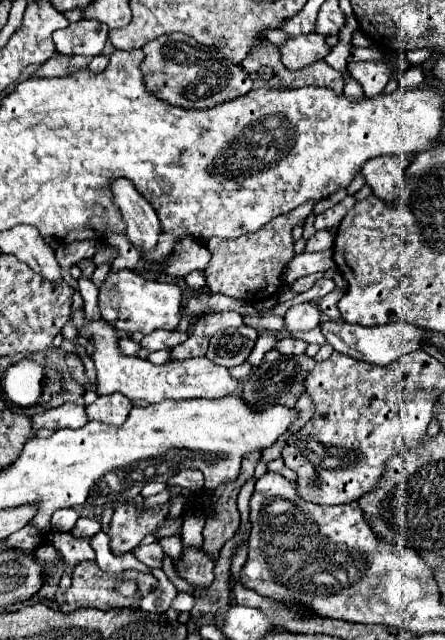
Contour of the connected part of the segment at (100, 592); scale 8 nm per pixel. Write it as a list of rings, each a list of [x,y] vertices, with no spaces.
[[[86,560],[86,562],[80,562],[74,572],[72,572],[72,586],[66,594],[56,594],[56,604],[62,612],[72,612],[72,610],[78,610],[78,608],[96,608],[96,610],[112,610],[112,608],[118,608],[118,606],[138,606],[140,600],[136,600],[136,604],[132,604],[130,600],[126,598],[118,598],[116,592],[114,592],[114,582],[118,580],[124,580],[124,578],[134,578],[138,582],[138,588],[140,588],[140,596],[146,596],[150,594],[158,580],[152,576],[152,574],[140,574],[136,570],[128,570],[128,572],[120,572],[120,574],[108,574],[108,572],[102,572],[96,562],[92,560]]]

